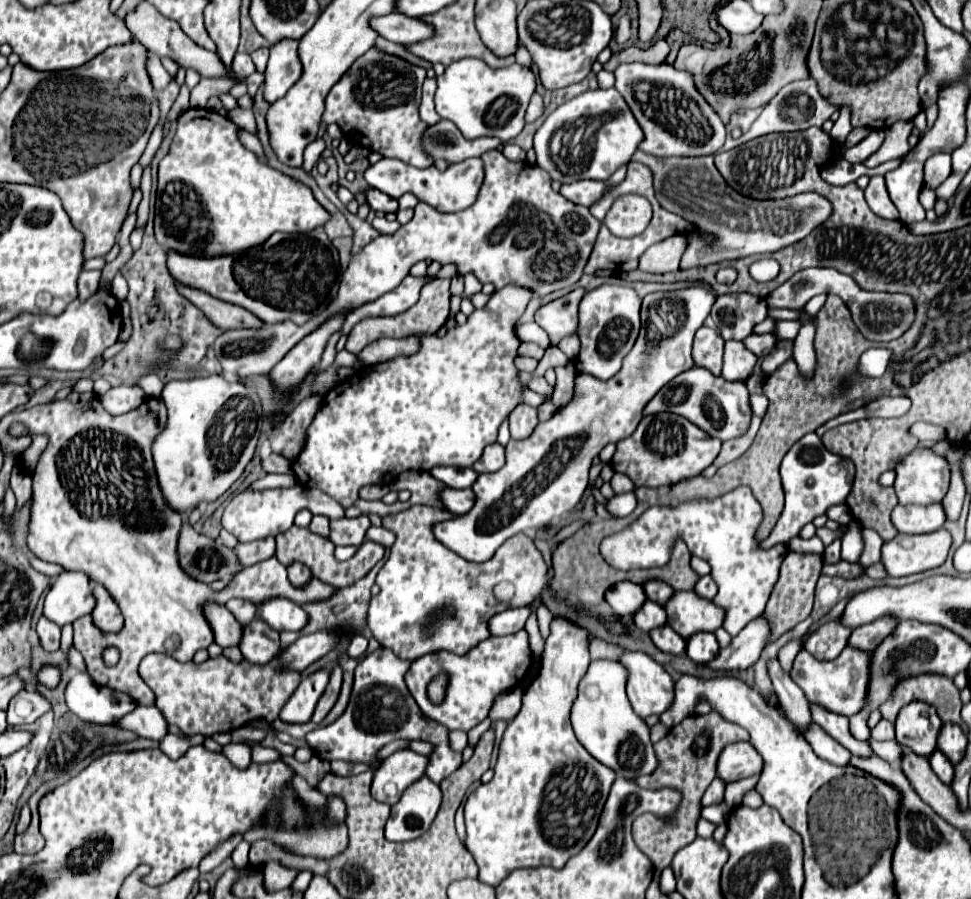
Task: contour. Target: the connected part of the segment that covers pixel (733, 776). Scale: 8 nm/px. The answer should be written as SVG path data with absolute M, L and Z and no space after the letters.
M743 741L725 747L725 751L721 751L717 759L717 777L725 783L733 783L743 777L761 773L761 769L763 769L761 755L757 755L751 743Z

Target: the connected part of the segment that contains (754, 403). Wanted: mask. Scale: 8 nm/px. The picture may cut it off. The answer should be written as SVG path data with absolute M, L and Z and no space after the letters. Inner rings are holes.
M749 395L749 407L751 407L751 413L753 415L765 415L765 405L767 405L767 399L765 395Z

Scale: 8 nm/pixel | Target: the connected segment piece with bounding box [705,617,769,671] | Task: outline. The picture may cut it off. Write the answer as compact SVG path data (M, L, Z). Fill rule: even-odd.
M757 617L753 619L739 635L735 635L731 639L731 643L727 647L721 647L717 657L709 663L705 663L705 667L713 669L713 671L741 671L741 669L747 669L751 667L767 639L769 639L769 625L765 623L763 617Z

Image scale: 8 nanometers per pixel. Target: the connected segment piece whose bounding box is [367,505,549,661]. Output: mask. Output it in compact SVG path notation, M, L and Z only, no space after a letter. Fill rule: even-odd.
M415 505L415 507L409 507L409 509L401 511L401 513L385 515L385 517L383 517L383 527L395 531L397 541L395 541L393 547L391 547L391 555L389 555L387 563L385 563L385 565L381 567L381 571L377 573L375 583L381 587L381 591L379 591L379 595L373 597L371 603L369 603L367 627L369 627L369 631L371 631L371 635L373 635L383 647L389 647L389 649L391 649L397 657L401 657L401 659L415 661L417 657L423 657L423 655L427 655L427 653L435 653L435 651L441 651L441 649L443 649L443 651L457 653L457 655L465 655L465 653L469 653L473 647L477 647L477 643L481 643L481 641L485 641L487 637L491 637L491 633L489 633L489 617L493 615L493 609L495 609L499 603L505 603L505 609L511 609L511 607L525 607L525 605L531 605L535 599L539 599L539 595L549 587L549 567L547 567L547 563L543 561L543 555L541 555L541 551L535 547L533 539L529 539L525 533L517 533L517 535L513 535L513 539L507 539L507 541L495 551L495 555L493 555L489 561L485 561L485 563L471 563L471 561L465 561L463 557L459 557L457 553L453 553L451 549L447 549L447 547L445 547L443 543L439 543L439 541L435 539L435 535L433 535L433 525L437 525L437 523L441 523L441 521L449 521L449 519L453 519L453 517L457 517L457 515L453 515L451 511L445 511L445 509L429 507L429 505ZM447 605L451 605L451 607L455 609L455 613L453 613L451 617L443 617L441 613L435 613L435 611L439 611L439 609L443 609L443 607L447 607Z

